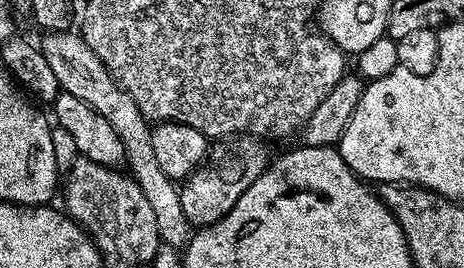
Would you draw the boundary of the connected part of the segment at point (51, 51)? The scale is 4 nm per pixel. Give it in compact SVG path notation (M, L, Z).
M44 32L42 36L41 52L57 75L60 90L69 95L77 95L77 99L93 107L97 115L103 116L112 125L113 131L123 144L126 164L131 164L130 174L141 187L145 199L149 199L149 207L153 207L153 219L157 219L160 242L164 246L172 245L176 251L182 250L193 236L193 226L181 207L176 182L167 177L165 171L161 171L161 166L157 164L157 154L153 151L151 138L152 126L147 118L143 116L133 98L119 86L115 76L104 67L101 59L97 59L93 50L83 42L78 32Z

